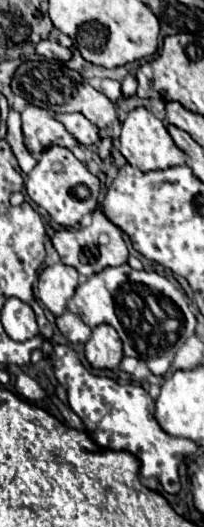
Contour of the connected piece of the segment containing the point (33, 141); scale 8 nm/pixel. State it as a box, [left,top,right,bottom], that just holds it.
[21,107,79,157]

